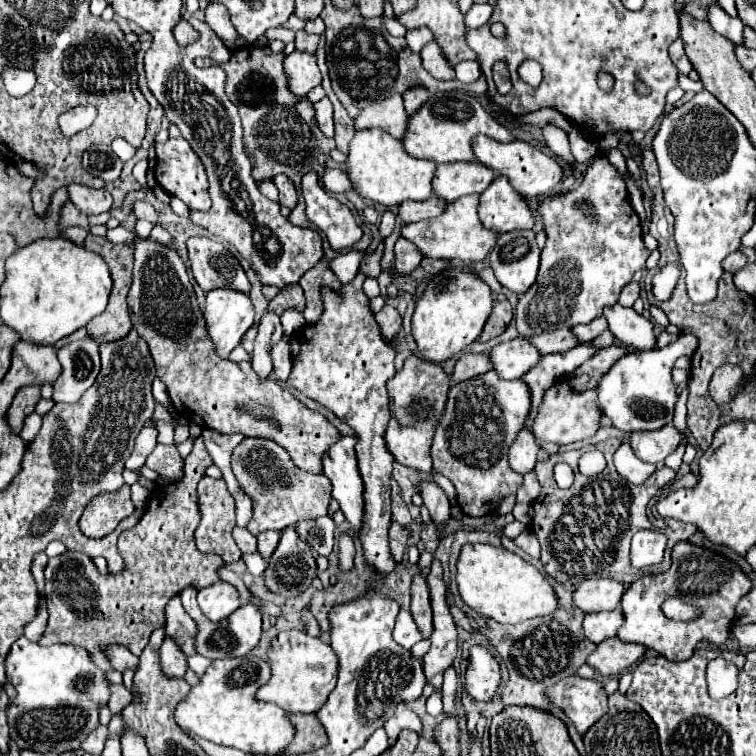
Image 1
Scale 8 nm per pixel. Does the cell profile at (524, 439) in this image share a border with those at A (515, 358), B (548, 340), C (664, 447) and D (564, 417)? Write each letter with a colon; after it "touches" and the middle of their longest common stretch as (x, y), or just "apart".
A: apart
B: apart
C: apart
D: touches (533, 433)

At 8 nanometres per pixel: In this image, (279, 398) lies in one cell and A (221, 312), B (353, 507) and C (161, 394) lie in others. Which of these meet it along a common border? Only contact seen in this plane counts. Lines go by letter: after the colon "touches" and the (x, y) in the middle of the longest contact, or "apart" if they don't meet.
A: touches (212, 337)
B: touches (327, 452)
C: touches (165, 388)

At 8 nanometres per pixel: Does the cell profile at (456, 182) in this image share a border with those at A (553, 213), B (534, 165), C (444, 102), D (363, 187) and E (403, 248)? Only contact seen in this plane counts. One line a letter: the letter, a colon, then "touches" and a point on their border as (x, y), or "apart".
A: apart
B: touches (486, 166)
C: touches (455, 161)
D: touches (432, 182)
E: apart

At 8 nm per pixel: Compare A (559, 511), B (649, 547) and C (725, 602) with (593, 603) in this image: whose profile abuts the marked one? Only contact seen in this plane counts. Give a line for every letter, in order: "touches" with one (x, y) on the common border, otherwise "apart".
A: touches (599, 577)
B: apart
C: touches (622, 596)

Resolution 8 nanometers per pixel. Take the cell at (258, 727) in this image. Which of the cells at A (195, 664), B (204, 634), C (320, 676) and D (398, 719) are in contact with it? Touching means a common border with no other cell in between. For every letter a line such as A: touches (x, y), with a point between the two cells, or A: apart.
A: touches (206, 668)
B: touches (232, 657)
C: touches (265, 684)
D: apart

